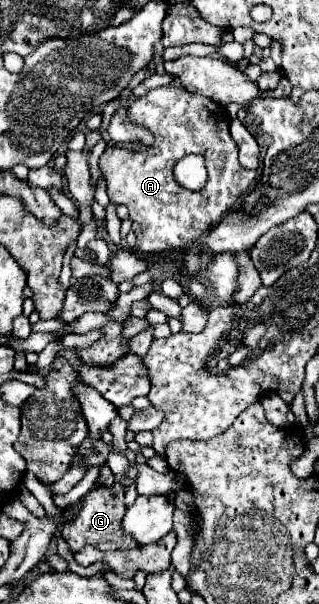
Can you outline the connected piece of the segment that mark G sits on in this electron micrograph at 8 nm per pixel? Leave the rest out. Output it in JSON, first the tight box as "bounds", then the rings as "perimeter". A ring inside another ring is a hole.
{"bounds":[61,483,137,553],"perimeter":[[[115,483],[113,487],[95,487],[79,505],[79,511],[73,521],[67,521],[61,529],[61,537],[67,541],[69,549],[77,553],[85,545],[93,545],[101,551],[109,549],[133,549],[137,543],[121,531],[121,519],[125,515],[125,503],[123,503],[123,485]]]}

